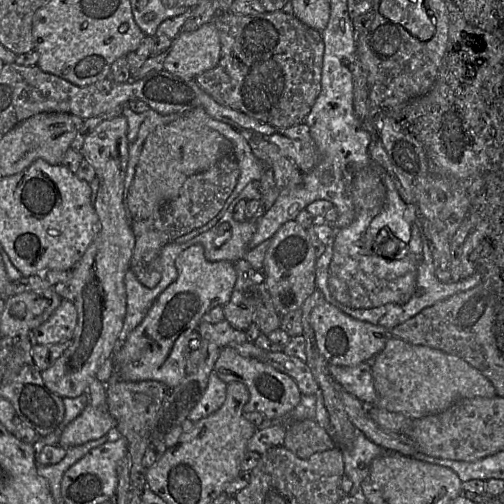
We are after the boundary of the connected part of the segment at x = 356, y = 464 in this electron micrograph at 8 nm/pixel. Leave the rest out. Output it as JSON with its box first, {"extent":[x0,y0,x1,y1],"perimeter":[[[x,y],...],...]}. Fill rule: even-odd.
{"extent":[340,431,398,494],"perimeter":[[[357,431],[356,439],[352,447],[340,448],[343,451],[344,455],[344,463],[345,463],[345,475],[349,477],[353,482],[353,487],[351,489],[351,493],[355,494],[357,491],[361,491],[361,480],[363,478],[367,478],[370,474],[370,467],[372,461],[382,455],[386,455],[388,453],[397,453],[398,452],[390,452],[389,450],[379,446],[371,439],[369,439],[362,431]]]}

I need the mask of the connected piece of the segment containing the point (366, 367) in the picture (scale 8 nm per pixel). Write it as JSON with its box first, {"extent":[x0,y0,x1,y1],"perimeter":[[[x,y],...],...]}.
{"extent":[330,361,378,405],"perimeter":[[[372,361],[352,367],[330,365],[333,378],[344,390],[357,397],[364,404],[376,405],[378,394],[372,370]]]}

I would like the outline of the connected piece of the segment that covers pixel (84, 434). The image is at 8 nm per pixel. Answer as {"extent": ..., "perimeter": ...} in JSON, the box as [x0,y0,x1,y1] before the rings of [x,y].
{"extent":[58,402,116,448],"perimeter":[[[89,402],[83,411],[63,428],[58,445],[64,448],[78,446],[106,434],[110,438],[115,432],[115,426],[116,421],[108,408],[96,408]]]}

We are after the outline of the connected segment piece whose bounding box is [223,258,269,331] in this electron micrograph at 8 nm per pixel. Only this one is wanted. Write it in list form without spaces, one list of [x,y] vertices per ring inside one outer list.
[[[245,258],[234,263],[236,283],[230,301],[223,306],[225,319],[236,329],[246,331],[255,323],[255,312],[265,292],[269,292],[263,270],[255,269]]]

